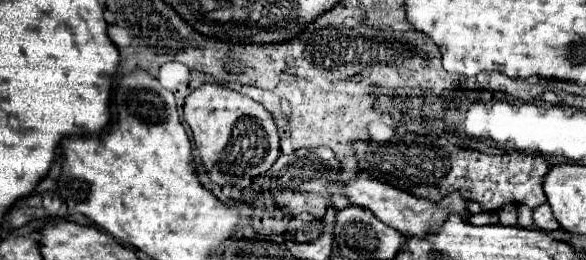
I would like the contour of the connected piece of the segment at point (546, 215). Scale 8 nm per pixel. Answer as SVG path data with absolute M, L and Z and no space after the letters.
M542 204L534 210L534 226L540 230L558 230L560 224L552 216L552 208L548 204Z

